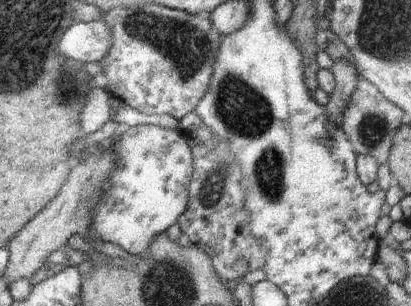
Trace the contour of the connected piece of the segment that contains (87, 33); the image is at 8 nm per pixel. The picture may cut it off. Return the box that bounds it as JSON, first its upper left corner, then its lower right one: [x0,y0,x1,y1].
[60,21,113,62]

